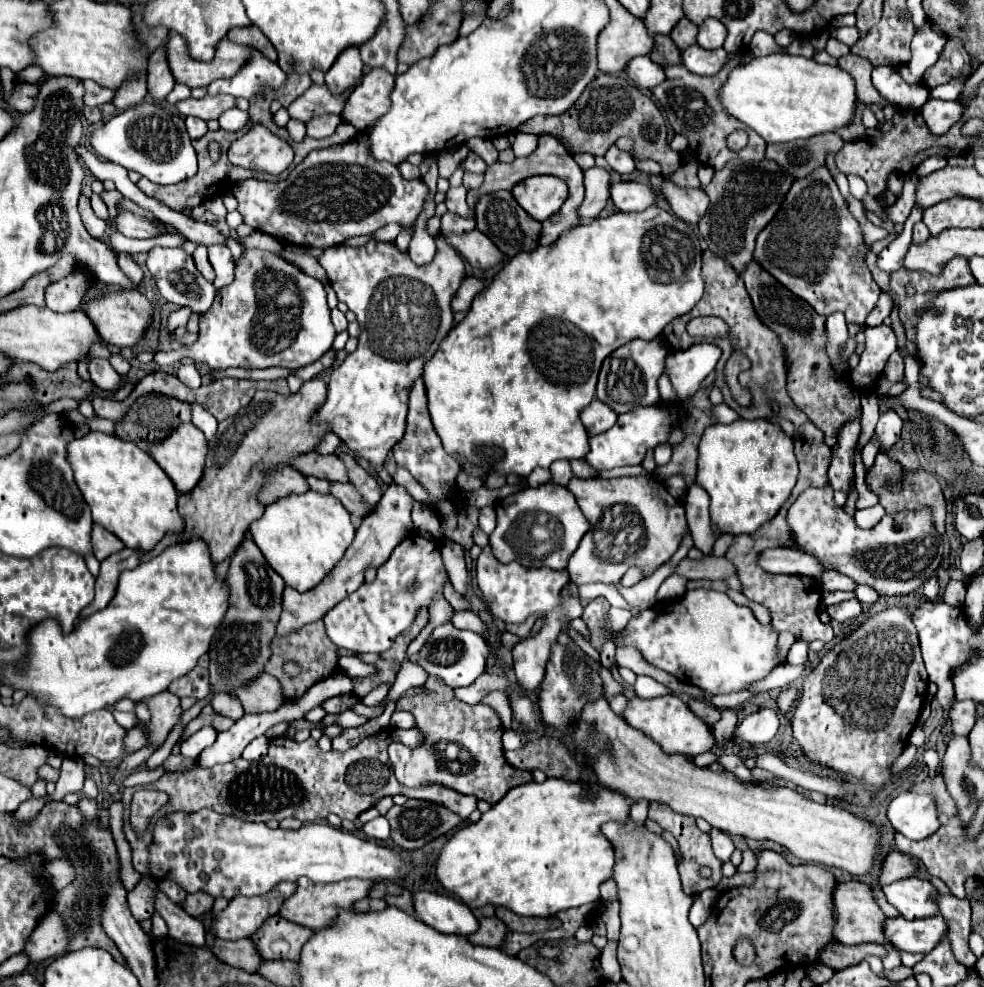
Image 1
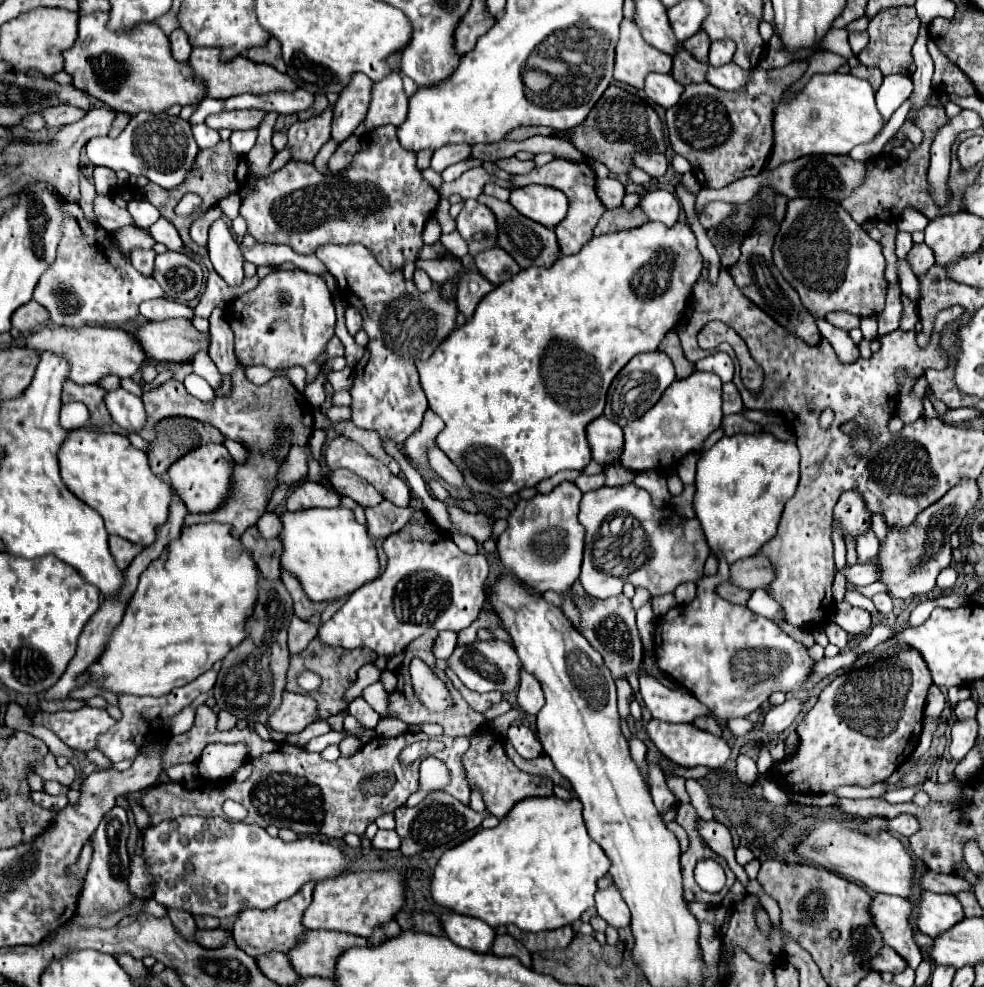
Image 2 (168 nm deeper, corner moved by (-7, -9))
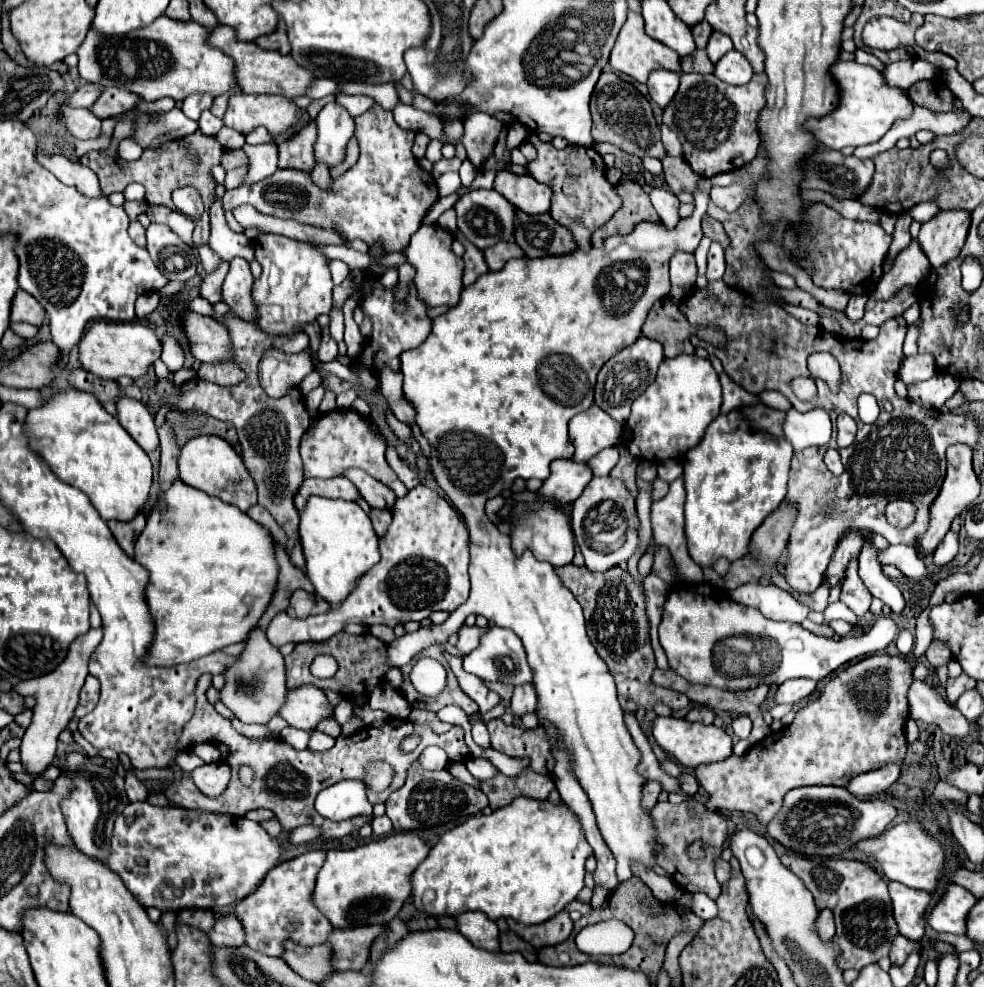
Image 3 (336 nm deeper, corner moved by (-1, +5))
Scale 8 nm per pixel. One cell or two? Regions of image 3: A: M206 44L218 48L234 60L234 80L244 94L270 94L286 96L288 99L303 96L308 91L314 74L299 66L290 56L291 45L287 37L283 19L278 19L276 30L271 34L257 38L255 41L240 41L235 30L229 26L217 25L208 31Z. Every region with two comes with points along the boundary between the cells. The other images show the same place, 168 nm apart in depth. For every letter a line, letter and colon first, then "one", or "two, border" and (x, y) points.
A: two, border (254, 43), (261, 47), (289, 55)

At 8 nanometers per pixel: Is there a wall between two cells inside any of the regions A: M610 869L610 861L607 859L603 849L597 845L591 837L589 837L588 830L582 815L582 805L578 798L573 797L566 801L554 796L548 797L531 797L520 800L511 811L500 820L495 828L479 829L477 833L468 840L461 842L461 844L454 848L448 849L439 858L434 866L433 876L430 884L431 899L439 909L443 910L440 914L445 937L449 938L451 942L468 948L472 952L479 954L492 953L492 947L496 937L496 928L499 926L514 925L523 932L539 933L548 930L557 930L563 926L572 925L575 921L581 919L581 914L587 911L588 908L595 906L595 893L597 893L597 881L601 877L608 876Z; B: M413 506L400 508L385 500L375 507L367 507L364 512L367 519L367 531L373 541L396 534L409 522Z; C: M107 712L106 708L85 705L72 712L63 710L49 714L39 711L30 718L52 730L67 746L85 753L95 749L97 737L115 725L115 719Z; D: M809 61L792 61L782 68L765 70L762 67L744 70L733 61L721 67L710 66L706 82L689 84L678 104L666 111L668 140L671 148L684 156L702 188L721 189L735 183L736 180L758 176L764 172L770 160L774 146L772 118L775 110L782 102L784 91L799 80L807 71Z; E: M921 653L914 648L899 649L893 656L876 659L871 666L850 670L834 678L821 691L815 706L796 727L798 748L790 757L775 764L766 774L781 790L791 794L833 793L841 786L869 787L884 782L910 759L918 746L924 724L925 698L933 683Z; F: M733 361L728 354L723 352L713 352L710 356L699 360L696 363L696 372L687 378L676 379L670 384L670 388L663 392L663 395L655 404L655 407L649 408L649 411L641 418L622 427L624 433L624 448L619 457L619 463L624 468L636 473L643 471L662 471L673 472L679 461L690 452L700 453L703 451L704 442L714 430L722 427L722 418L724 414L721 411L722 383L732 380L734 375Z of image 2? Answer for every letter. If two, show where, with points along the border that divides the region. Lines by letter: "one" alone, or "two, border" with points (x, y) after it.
A: two, border (443, 910), (450, 910), (462, 915), (482, 919), (494, 929)
B: one
C: one
D: two, border (750, 71), (749, 81), (742, 87), (731, 91), (720, 89), (706, 82)
E: one
F: two, border (696, 369), (711, 371), (722, 382)

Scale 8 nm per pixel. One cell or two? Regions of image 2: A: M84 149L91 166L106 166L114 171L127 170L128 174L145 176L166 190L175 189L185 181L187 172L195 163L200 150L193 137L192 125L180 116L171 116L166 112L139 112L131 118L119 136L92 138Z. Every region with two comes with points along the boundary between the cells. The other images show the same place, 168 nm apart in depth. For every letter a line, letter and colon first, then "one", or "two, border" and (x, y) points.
A: one

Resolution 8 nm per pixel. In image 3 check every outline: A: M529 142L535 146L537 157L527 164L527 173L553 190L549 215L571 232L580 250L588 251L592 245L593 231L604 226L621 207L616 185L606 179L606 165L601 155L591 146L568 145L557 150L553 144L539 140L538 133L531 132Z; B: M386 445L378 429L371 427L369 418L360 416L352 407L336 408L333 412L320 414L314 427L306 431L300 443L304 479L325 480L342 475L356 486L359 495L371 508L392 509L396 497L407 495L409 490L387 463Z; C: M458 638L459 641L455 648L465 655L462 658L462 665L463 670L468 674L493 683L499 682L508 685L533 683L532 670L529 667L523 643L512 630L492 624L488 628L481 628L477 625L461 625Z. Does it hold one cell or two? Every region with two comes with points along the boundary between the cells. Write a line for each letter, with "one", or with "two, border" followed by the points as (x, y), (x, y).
A: one
B: two, border (342, 475), (347, 468), (359, 467), (384, 483), (396, 496)
C: two, border (488, 628), (480, 636), (478, 644), (465, 655)

